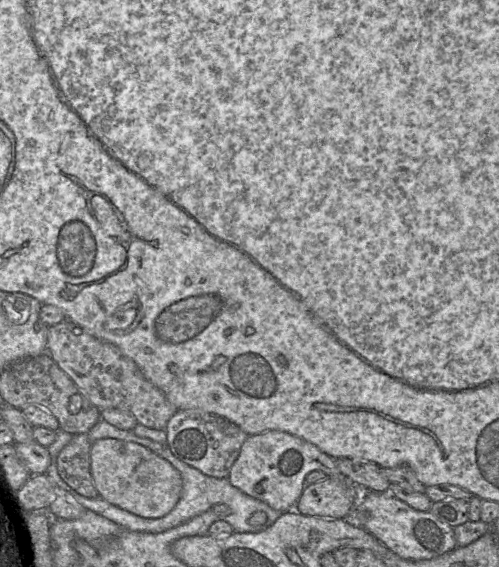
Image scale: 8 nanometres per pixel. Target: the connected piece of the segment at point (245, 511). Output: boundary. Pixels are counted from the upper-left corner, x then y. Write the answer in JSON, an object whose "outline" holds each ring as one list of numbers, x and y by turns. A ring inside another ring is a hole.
{"outline":[[100,419,89,431,89,439,94,442,103,438,114,438,127,442,134,442,140,444,163,459,167,460,171,465,178,470,182,478,182,492,180,499,176,506,164,517,161,518,143,518,132,514,124,509,121,509,115,505,112,505,101,498,99,495,95,498,87,498,80,495,71,487,69,487,63,479,60,477,57,470,57,457,59,452,68,444,73,435,62,430,56,431,56,437,54,442,47,447,51,462,45,473,57,486,66,492,70,493,78,503,80,503,85,509,91,510,111,521,118,524,123,530,133,531,133,532,144,532,144,533,161,533,174,528,180,524,183,524,190,519,198,516,211,508,214,505,224,504,229,508,229,514,223,516,221,520,224,520,231,525,234,532,237,533,258,533,268,527,270,527,282,514,282,512,274,510,268,504,252,498,236,487,234,487,228,480,228,478,214,478,203,474,201,471,189,466,188,464,182,462,177,457,173,455,169,449,167,443,162,444,153,441,148,438,143,438,136,436,132,430,121,430,108,422]]}

